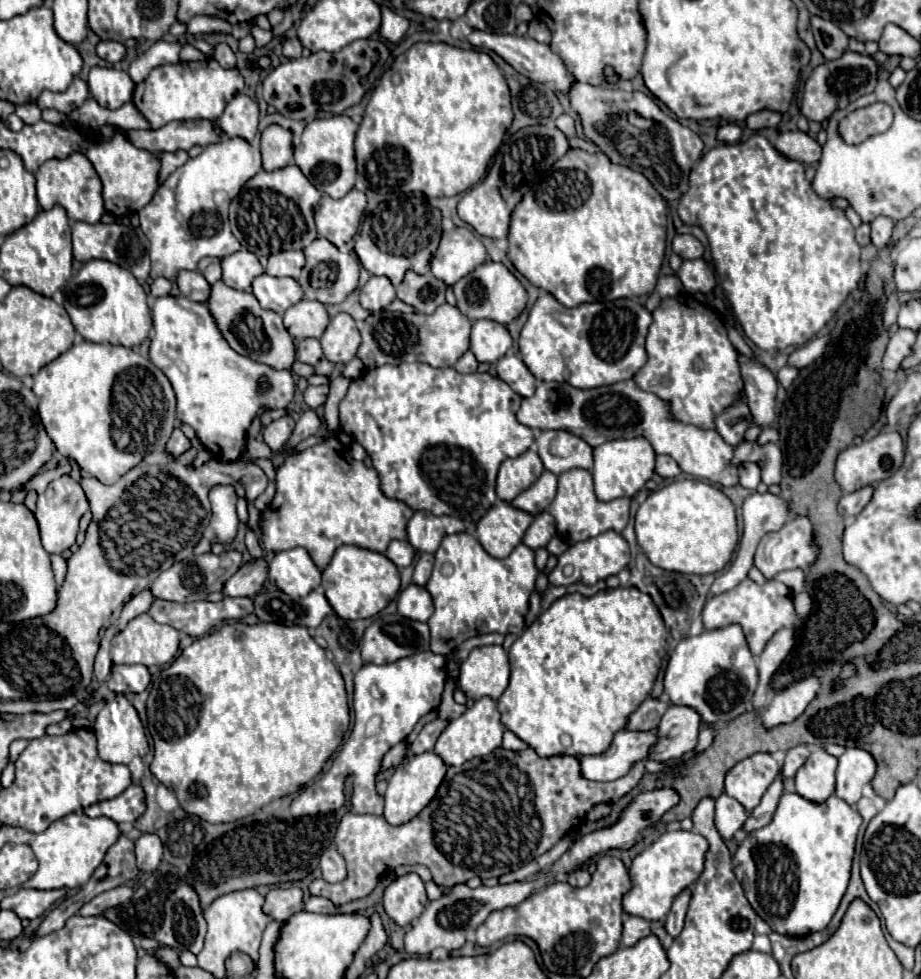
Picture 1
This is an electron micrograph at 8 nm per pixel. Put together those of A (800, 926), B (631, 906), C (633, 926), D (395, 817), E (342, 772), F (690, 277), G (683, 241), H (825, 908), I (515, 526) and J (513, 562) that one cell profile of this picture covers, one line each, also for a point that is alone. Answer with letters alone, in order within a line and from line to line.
A H
B
C
D
E
F
G
I
J

